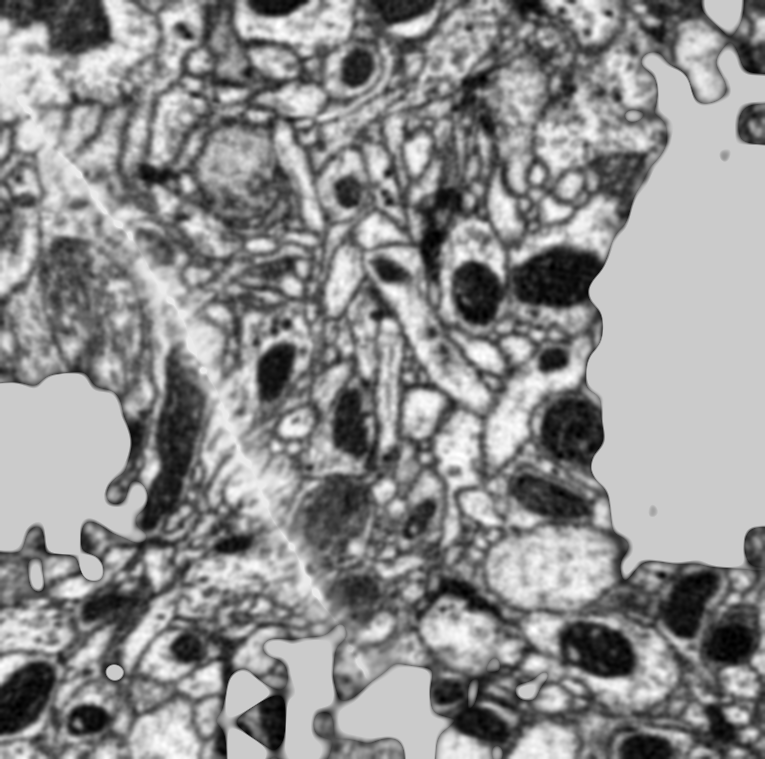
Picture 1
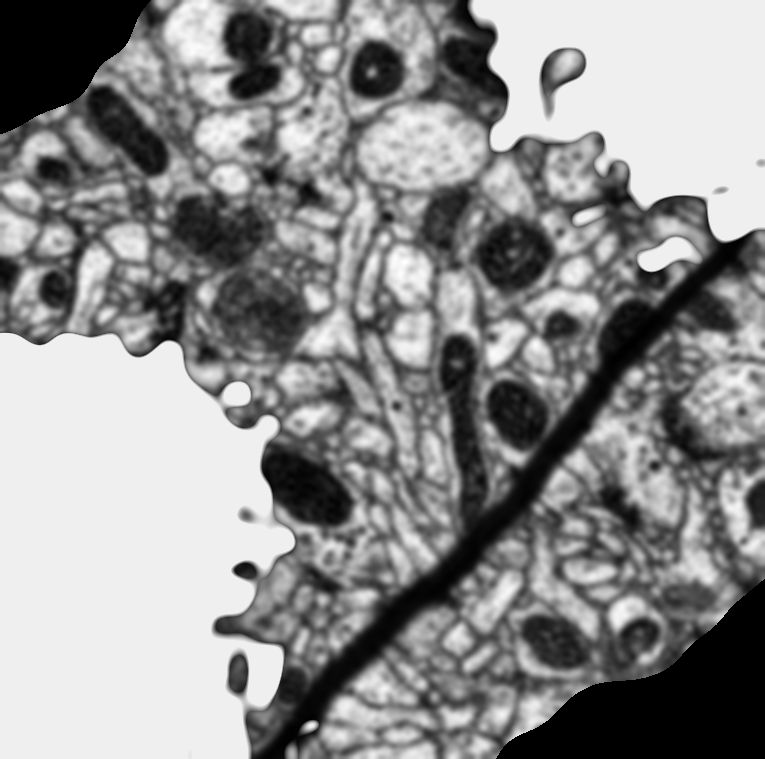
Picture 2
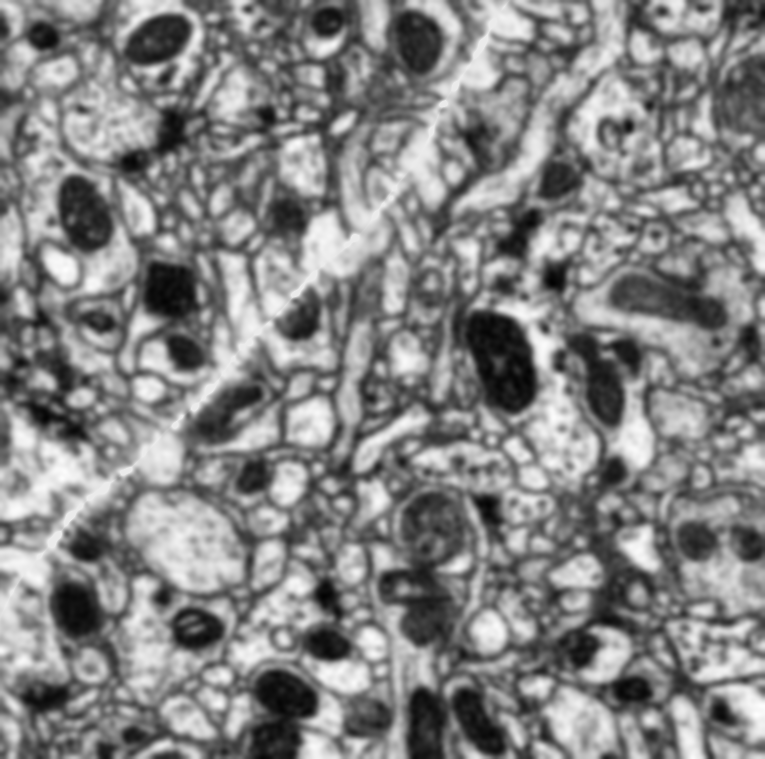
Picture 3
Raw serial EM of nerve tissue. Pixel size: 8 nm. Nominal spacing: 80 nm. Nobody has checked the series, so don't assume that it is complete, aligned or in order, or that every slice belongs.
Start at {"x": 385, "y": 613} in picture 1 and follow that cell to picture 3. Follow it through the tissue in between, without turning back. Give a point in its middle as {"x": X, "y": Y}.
{"x": 372, "y": 643}

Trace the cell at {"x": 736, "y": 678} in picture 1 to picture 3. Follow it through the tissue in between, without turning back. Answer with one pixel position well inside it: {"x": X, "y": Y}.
{"x": 89, "y": 667}

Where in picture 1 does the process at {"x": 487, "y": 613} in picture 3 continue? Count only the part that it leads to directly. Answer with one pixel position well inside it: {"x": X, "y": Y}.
{"x": 254, "y": 656}

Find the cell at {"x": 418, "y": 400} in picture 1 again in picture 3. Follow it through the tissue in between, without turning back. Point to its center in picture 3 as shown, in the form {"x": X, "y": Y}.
{"x": 313, "y": 424}

